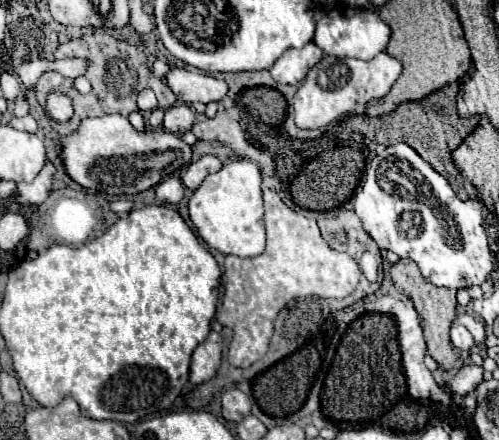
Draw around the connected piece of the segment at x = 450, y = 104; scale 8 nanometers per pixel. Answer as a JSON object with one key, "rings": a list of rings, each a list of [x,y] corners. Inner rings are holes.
{"rings":[[[450,83],[450,85],[442,87],[440,91],[424,97],[422,101],[402,103],[396,111],[378,119],[376,141],[386,145],[386,147],[400,143],[400,141],[414,147],[414,151],[418,151],[418,155],[422,155],[422,159],[426,159],[426,163],[430,163],[434,167],[434,171],[448,177],[448,183],[460,199],[467,200],[468,197],[476,199],[476,188],[462,177],[458,173],[458,169],[454,167],[452,151],[466,139],[466,135],[470,135],[474,131],[474,127],[478,125],[481,116],[473,115],[468,119],[460,117],[456,113],[456,93],[458,93],[458,83]]]}

